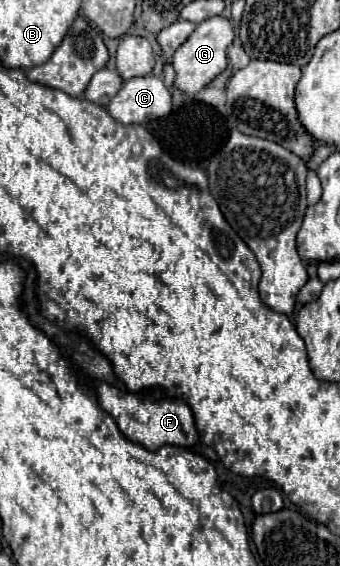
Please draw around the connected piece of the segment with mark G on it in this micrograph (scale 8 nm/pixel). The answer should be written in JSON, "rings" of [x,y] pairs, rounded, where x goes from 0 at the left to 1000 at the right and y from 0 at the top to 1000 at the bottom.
{"rings":[[[626,28],[615,35],[597,35],[591,46],[579,46],[568,60],[544,71],[544,78],[532,78],[532,85],[509,95],[503,113],[521,127],[515,152],[550,163],[556,170],[579,166],[597,152],[609,152],[638,131],[650,131],[668,120],[668,81],[679,81],[685,67],[691,67],[691,53],[674,32]]]}

